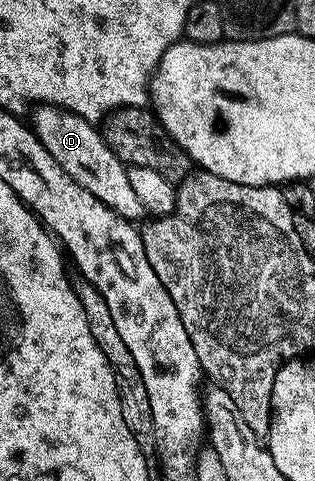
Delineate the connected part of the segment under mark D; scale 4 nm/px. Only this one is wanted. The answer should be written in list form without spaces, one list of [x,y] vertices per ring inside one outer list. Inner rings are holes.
[[[39,104],[33,111],[30,122],[38,140],[77,185],[128,221],[139,221],[137,219],[145,215],[139,198],[129,185],[127,166],[109,148],[93,121],[54,104]]]

